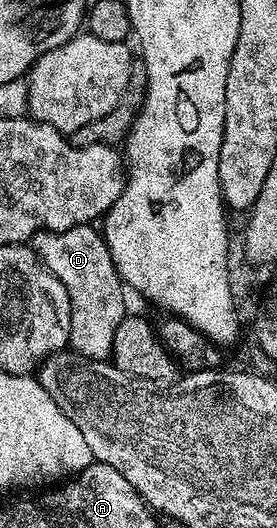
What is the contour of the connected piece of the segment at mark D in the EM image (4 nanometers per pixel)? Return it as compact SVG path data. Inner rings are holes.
M86 224L67 228L66 230L40 230L31 239L31 245L37 251L38 258L46 268L67 288L67 296L71 300L71 332L69 346L74 354L82 354L84 358L108 359L113 352L115 328L127 316L125 310L126 287L121 281L119 272L111 260L111 252L107 248L102 231Z

